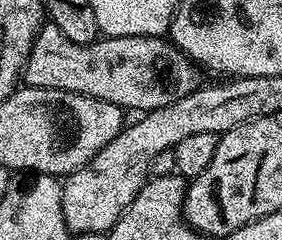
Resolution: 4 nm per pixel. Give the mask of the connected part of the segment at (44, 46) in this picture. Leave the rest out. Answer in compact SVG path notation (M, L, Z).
M45 21L31 45L23 79L30 87L63 89L107 101L126 112L144 113L187 97L187 93L202 86L200 74L197 64L168 38L101 37L89 44L76 44L54 23Z

